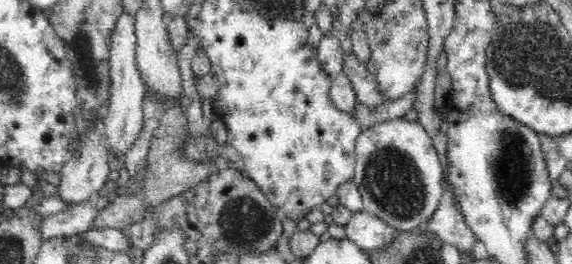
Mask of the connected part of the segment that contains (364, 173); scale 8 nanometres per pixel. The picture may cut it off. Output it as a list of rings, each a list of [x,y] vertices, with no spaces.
[[[397,118],[372,125],[357,138],[355,157],[353,179],[362,195],[364,210],[380,217],[396,232],[418,229],[433,217],[442,198],[442,164],[430,135],[420,123]]]

